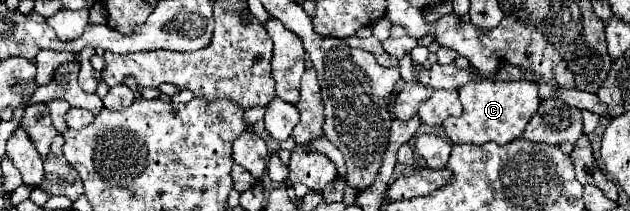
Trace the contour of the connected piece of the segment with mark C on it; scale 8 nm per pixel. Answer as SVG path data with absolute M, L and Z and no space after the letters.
M471 81L459 89L459 99L463 105L461 117L449 117L443 123L443 129L451 143L463 145L485 145L489 141L507 145L513 139L519 139L525 131L527 121L535 115L539 107L537 83L531 81Z

